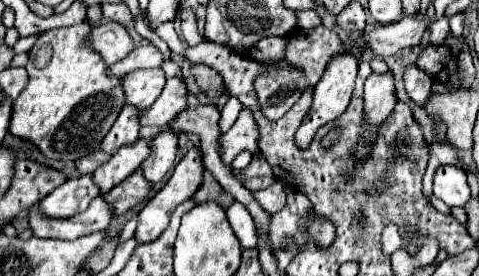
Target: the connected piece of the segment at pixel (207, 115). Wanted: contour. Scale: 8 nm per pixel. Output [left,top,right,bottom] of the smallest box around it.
[169,103,273,251]

